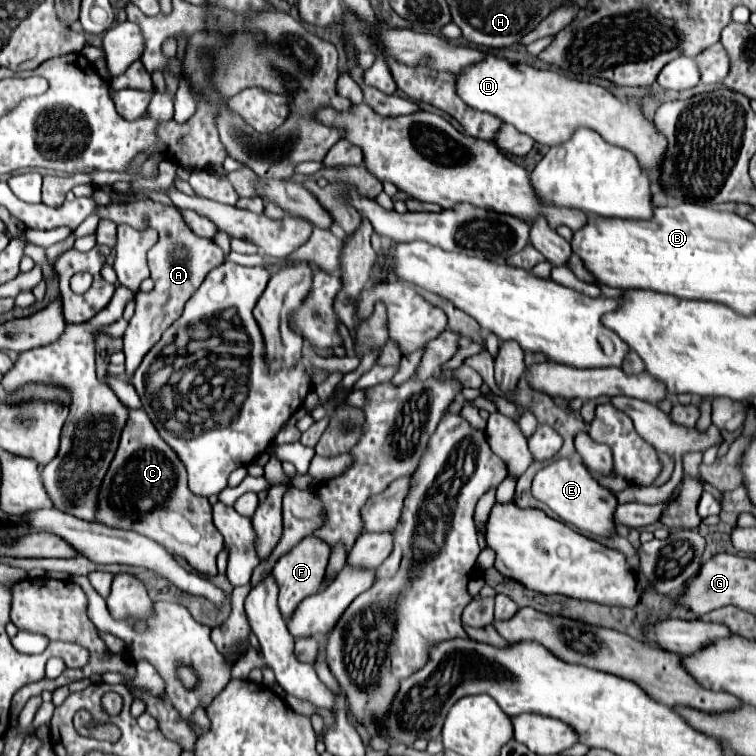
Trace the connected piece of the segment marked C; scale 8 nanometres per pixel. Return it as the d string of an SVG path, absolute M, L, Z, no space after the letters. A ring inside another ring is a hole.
M131 411L129 421L127 421L121 441L119 441L119 449L103 479L105 481L97 495L97 513L95 513L97 523L103 523L113 529L141 533L141 535L157 541L159 545L163 545L169 553L183 557L197 573L207 575L207 577L217 575L215 557L223 549L223 537L211 521L211 503L207 497L199 497L189 491L183 461L161 439L161 435L157 433L155 425L151 423L151 419L147 417L145 411Z

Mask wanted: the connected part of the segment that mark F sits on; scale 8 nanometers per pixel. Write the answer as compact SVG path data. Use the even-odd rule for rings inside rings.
M305 537L285 557L281 557L281 561L275 563L273 577L279 585L279 611L285 619L289 619L295 613L295 609L305 597L315 595L319 591L327 561L329 561L329 545L325 545L323 541L317 541L315 537Z

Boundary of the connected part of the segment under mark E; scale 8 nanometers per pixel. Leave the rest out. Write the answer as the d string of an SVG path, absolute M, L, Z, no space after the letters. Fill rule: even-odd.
M555 459L543 469L537 471L533 479L533 497L543 501L549 509L553 509L559 519L577 527L579 531L587 531L593 535L611 535L615 529L613 509L617 507L617 499L611 491L603 489L587 471L587 467L575 459Z

